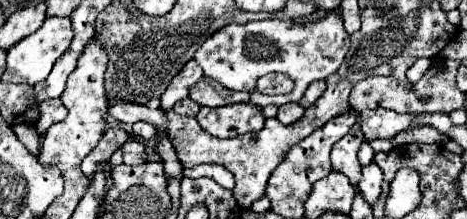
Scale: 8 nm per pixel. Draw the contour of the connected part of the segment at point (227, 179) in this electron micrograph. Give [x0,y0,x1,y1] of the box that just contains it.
[183,165,235,189]

